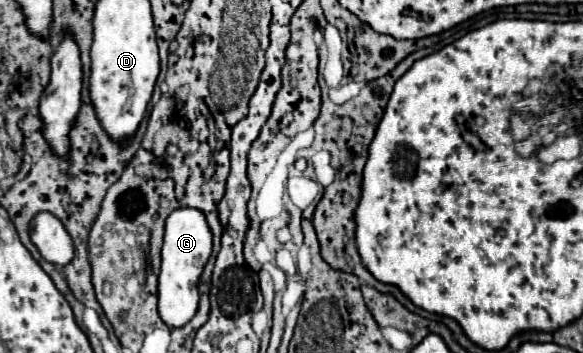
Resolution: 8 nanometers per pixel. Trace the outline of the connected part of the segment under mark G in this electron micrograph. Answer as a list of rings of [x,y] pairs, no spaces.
[[[179,207],[165,223],[165,243],[163,243],[163,263],[159,273],[159,315],[169,327],[183,327],[191,321],[197,311],[197,283],[203,267],[213,251],[213,233],[207,225],[207,217],[201,209]]]

